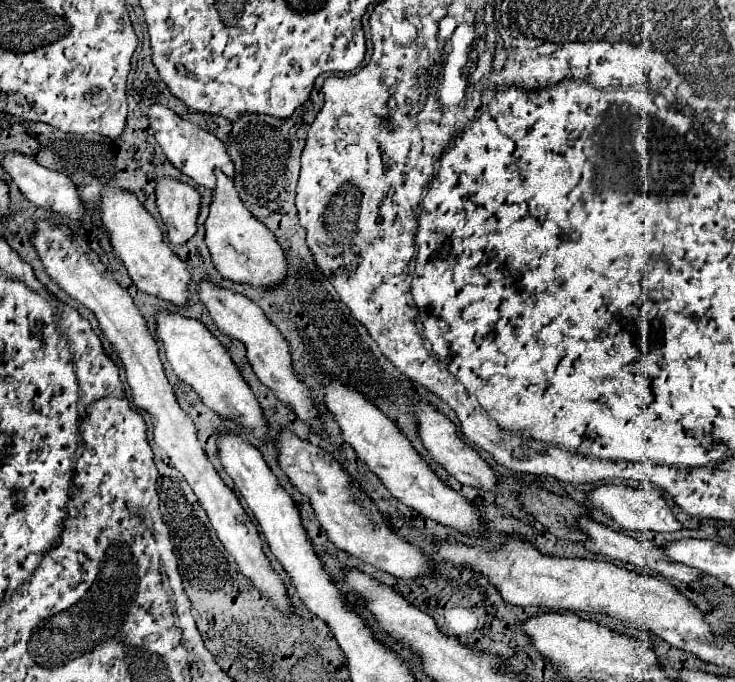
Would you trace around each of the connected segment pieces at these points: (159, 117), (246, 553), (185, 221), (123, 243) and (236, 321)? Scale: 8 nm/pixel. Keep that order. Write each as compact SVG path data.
M150 105L148 107L148 119L150 119L150 127L154 129L154 137L160 143L164 155L170 159L170 163L174 167L178 167L182 173L186 173L188 177L192 177L198 185L212 189L214 185L214 169L222 169L230 179L234 175L234 165L226 153L224 143L214 137L212 133L204 131L202 127L184 121L180 115L176 115L172 109L164 107L164 105Z
M38 219L38 221L34 221L34 231L30 233L30 243L36 249L36 253L40 255L40 261L44 265L46 273L50 275L50 279L60 289L64 289L72 299L80 301L90 311L94 311L94 315L98 317L104 335L110 339L112 347L118 351L118 355L124 363L126 381L132 389L134 405L152 415L156 445L160 445L168 453L168 457L174 459L174 467L184 475L184 479L194 489L200 505L208 513L212 527L216 529L218 539L222 541L226 551L236 559L240 573L244 573L254 583L254 587L276 605L278 611L296 615L296 609L290 601L284 579L272 569L272 563L268 561L266 553L262 551L262 541L260 541L256 525L246 515L246 511L240 505L234 491L220 479L220 475L216 473L212 463L206 459L204 449L200 447L200 443L196 439L196 429L194 429L192 419L180 409L180 405L174 397L172 385L168 383L162 363L158 359L156 341L150 335L144 317L132 303L132 297L116 283L116 279L106 271L106 267L102 265L98 255L86 245L86 241L82 237L76 235L76 245L74 245L70 227L66 227L66 225L58 227L50 219Z
M176 177L156 181L156 207L174 245L186 243L196 233L200 195L188 183Z
M104 185L100 199L100 221L108 233L110 245L124 261L138 289L156 295L160 299L172 301L174 305L184 305L188 301L188 281L190 281L188 267L162 241L162 229L158 227L156 219L142 207L142 203L136 199L134 193Z
M202 277L198 281L196 295L198 295L200 303L208 309L208 315L212 317L214 325L226 337L238 339L238 341L242 341L246 345L246 349L248 349L248 361L250 361L256 377L266 387L270 387L282 403L290 405L294 409L294 413L302 421L310 423L310 427L314 427L314 429L320 431L322 423L318 421L318 413L314 409L314 403L312 403L312 397L310 397L310 389L308 389L308 385L304 385L302 381L298 381L298 377L292 373L292 359L290 359L288 343L280 335L280 331L266 319L266 315L262 313L262 309L256 303L252 303L248 297L244 297L240 293L234 293L230 289L218 287L208 277Z

